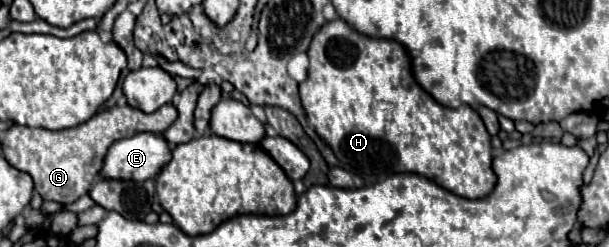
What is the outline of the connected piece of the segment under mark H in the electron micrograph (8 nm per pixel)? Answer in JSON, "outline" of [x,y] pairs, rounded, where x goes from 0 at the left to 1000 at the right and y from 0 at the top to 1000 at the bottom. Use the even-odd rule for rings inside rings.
{"outline":[[[550,77],[524,117],[504,223],[507,304],[491,344],[498,441],[521,547],[540,579],[570,684],[609,741],[629,733],[649,700],[685,700],[764,806],[790,806],[810,773],[816,709],[806,676],[806,551],[787,457],[770,425],[750,441],[727,433],[698,377],[675,304],[675,247],[658,174],[593,142],[563,77]]]}

